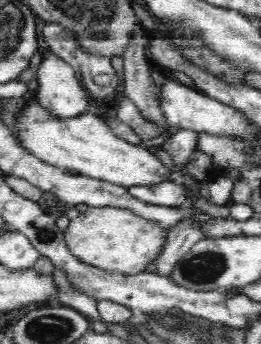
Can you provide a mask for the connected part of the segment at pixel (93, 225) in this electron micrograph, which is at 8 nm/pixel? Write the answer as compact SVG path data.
M117 206L89 207L70 221L64 235L69 250L81 262L128 275L146 272L151 263L157 265L169 243L168 225L149 219L132 208Z

